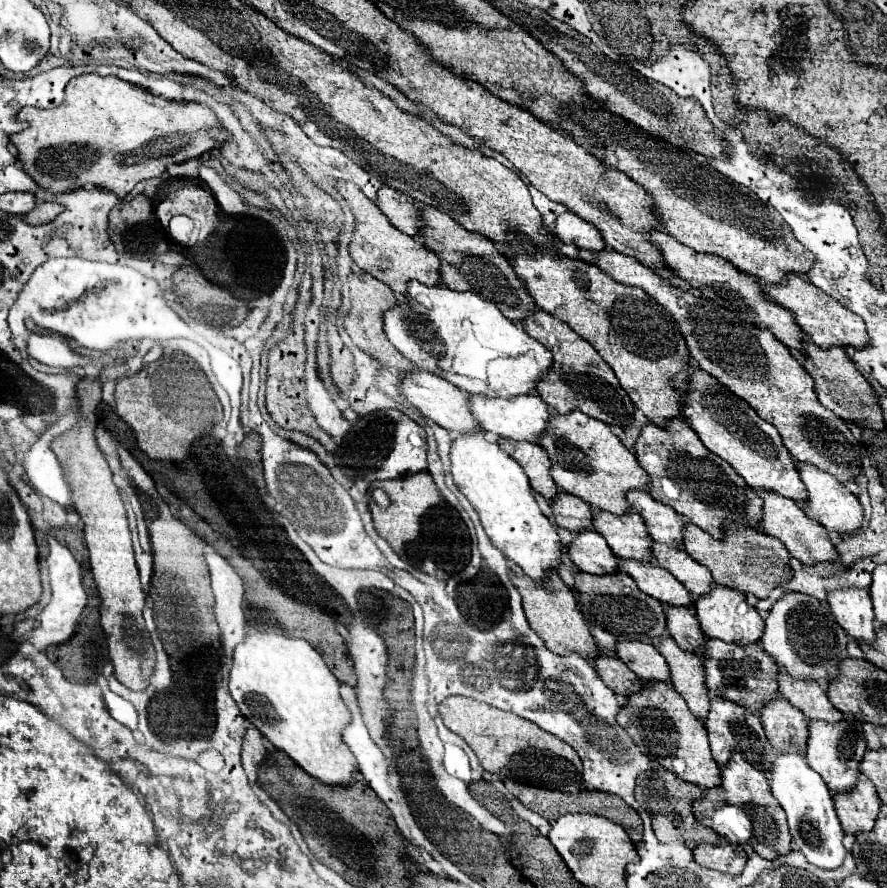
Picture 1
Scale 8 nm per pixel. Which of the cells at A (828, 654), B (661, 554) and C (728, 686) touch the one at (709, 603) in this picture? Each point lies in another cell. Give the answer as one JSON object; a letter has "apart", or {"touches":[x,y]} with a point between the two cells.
{"A":{"touches":[763,629]},"B":{"touches":[704,593]},"C":{"touches":[732,642]}}

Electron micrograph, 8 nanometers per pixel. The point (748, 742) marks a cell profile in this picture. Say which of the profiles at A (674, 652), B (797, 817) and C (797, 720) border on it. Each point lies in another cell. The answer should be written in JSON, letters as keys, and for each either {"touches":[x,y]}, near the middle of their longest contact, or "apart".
{"A":{"touches":[708,709]},"B":{"touches":[770,765]},"C":{"touches":[765,733]}}

